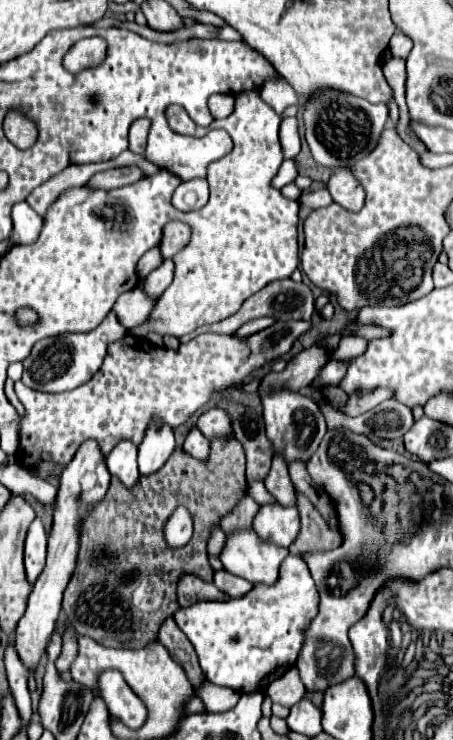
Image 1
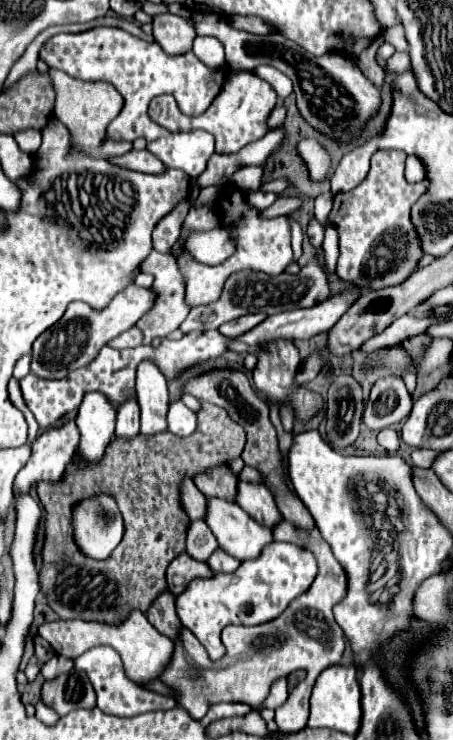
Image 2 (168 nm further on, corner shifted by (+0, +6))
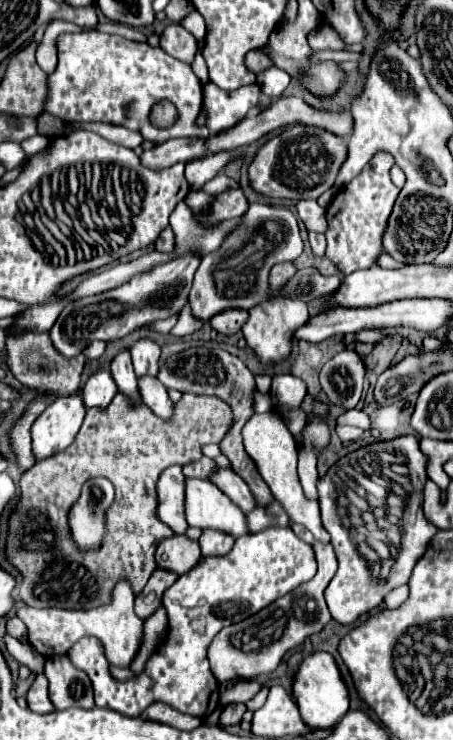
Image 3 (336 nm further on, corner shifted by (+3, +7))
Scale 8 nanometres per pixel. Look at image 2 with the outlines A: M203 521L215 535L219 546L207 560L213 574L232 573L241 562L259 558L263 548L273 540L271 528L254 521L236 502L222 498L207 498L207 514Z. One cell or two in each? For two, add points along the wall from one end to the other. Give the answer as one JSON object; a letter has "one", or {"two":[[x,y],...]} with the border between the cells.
{"A":{"two":[[219,547],[230,554],[240,562]]}}

